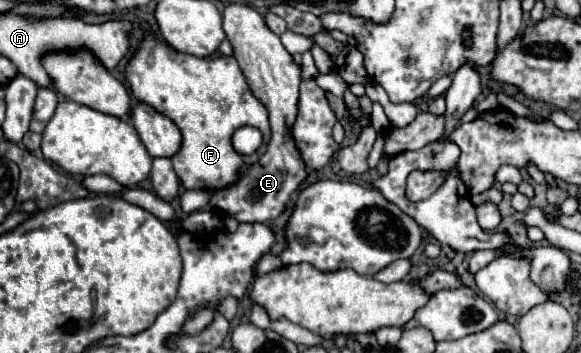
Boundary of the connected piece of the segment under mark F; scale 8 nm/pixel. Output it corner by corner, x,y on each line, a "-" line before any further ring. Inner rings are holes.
143,22
141,28
143,28
143,42
137,48
135,56
131,56
131,60
127,62
125,78
127,78
129,88
131,88
131,92
133,92
133,96
137,100
153,106
157,112
161,112
167,118
171,118
175,122
175,126
181,130
181,136
183,136
181,148
171,158
177,178
181,180
185,190
197,190
199,188
199,190
215,192
215,190
231,186
231,182
239,180
239,170
243,166
255,164
267,150
267,144
271,140
267,108
251,94
251,88
249,88
247,80
245,80
245,74
241,72
241,68
239,68
239,64
237,64
237,60
233,56
217,54
217,56
211,56
211,58
197,58
197,56
181,54
181,52
173,50
171,46
159,42
147,22
-
241,126
255,126
263,134
261,148
251,156
237,154
233,150
233,146
231,146
231,136

